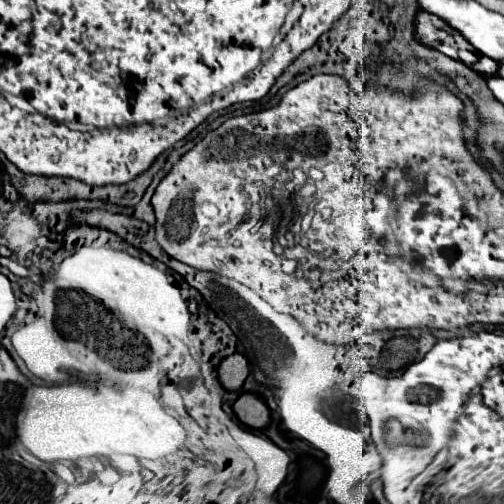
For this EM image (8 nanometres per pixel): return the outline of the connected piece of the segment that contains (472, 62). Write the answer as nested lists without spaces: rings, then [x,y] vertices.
[[[418,12],[414,24],[414,36],[418,42],[440,50],[442,54],[464,62],[478,74],[496,74],[498,76],[498,62],[492,58],[484,58],[458,30],[452,30],[442,18],[436,18],[428,12]]]

